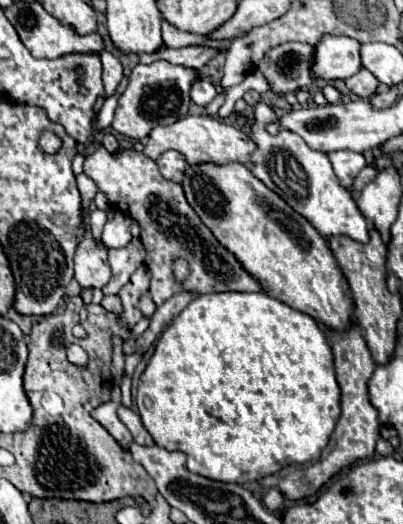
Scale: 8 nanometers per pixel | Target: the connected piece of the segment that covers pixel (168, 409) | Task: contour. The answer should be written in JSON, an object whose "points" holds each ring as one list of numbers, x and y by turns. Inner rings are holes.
{"points":[[214,292,200,294,198,298,194,298,160,334,154,354,140,376,136,404,142,416,142,424,152,434,156,446,166,450,182,450,188,456,190,472,218,482,242,484,274,474,286,464,304,464,308,460,318,460,340,416,340,388,334,374,334,358,328,338,314,318,296,308,290,308,288,304,268,296,266,292]]}

